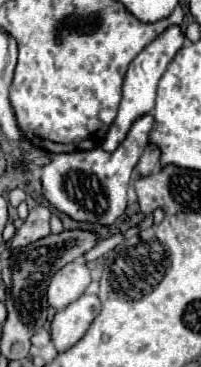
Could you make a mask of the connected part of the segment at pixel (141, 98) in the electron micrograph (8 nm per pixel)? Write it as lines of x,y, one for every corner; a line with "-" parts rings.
169,26
157,40
153,40
129,66
127,70
127,76
125,76
125,82
123,82
123,100
119,104
119,114
113,122
113,126
109,128
109,134
105,136
105,142
103,142
103,148
107,152
113,152
127,136
129,128
133,126
135,120
139,120
141,116
149,114
155,106
155,90
157,90
157,84
165,72
165,68
169,66
169,62
173,60
173,56
177,54
177,50
181,50
181,46
185,44
185,36
181,32
179,26

